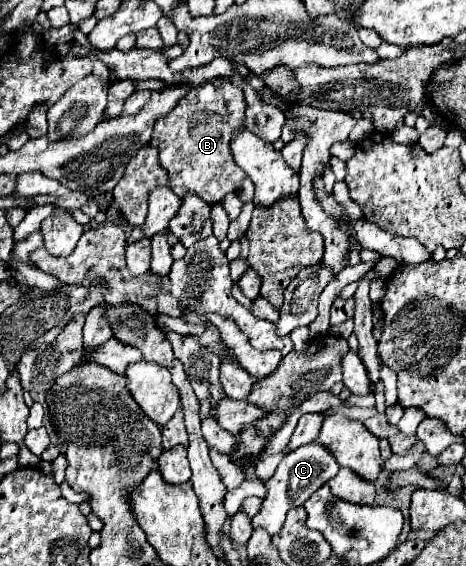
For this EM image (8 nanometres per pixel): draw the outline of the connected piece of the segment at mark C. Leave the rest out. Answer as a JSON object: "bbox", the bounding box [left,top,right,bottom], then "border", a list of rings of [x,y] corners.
{"bbox":[251,442,339,536],"border":[[[311,442],[305,446],[299,446],[297,450],[291,450],[279,464],[279,468],[275,470],[275,474],[265,482],[267,494],[261,502],[259,512],[251,518],[253,528],[263,528],[267,530],[271,536],[277,534],[277,530],[281,530],[283,522],[285,522],[285,514],[289,508],[293,506],[301,506],[317,488],[321,488],[329,478],[333,478],[339,472],[339,466],[335,462],[335,458],[331,456],[331,452],[319,444],[319,442]]]}

